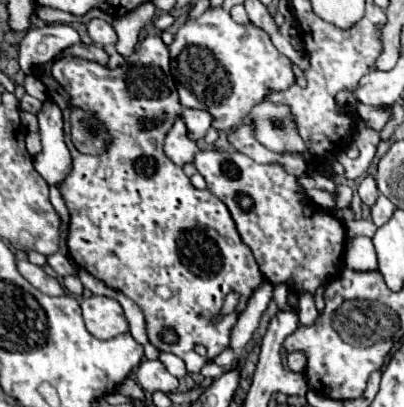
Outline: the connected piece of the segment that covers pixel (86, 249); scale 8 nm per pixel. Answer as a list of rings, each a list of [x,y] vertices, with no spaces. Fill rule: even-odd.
[[[147,36],[117,70],[109,70],[107,66],[99,66],[97,62],[89,62],[77,56],[63,56],[53,62],[53,76],[69,92],[71,104],[97,114],[97,118],[113,136],[109,150],[101,156],[81,154],[73,148],[73,144],[69,144],[73,170],[59,186],[59,192],[63,200],[67,200],[67,208],[71,214],[67,238],[69,254],[79,268],[85,268],[91,276],[105,282],[109,288],[123,292],[127,298],[139,304],[147,320],[149,342],[159,350],[173,352],[183,358],[187,370],[195,374],[203,368],[205,362],[213,360],[221,350],[229,346],[229,332],[237,316],[243,312],[251,292],[261,284],[263,276],[249,246],[245,246],[243,242],[237,244],[241,236],[237,234],[237,226],[227,206],[219,198],[209,194],[209,190],[197,190],[183,174],[183,170],[175,166],[163,152],[165,134],[181,114],[177,88],[169,72],[169,48],[163,44],[161,36]],[[159,284],[169,286],[169,290],[173,292],[169,300],[161,300],[155,294],[155,288]],[[231,292],[245,294],[245,298],[239,298],[235,312],[227,314],[219,324],[211,324],[209,320],[221,312],[223,302]],[[165,330],[173,330],[177,334],[177,340],[161,340],[159,334]],[[195,344],[203,344],[207,348],[205,358],[193,350]]]

